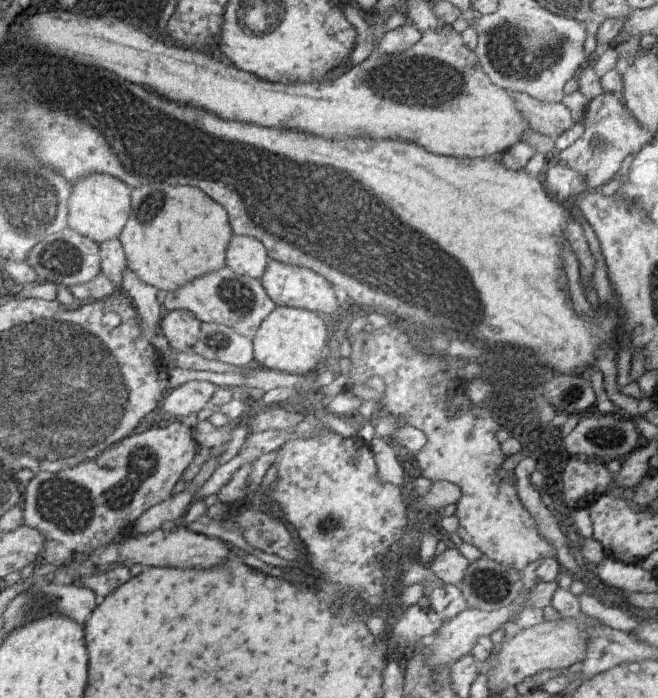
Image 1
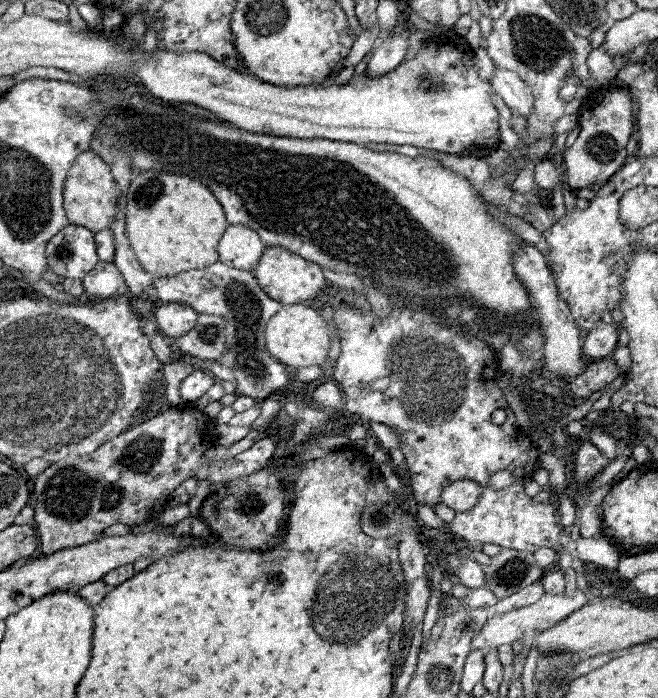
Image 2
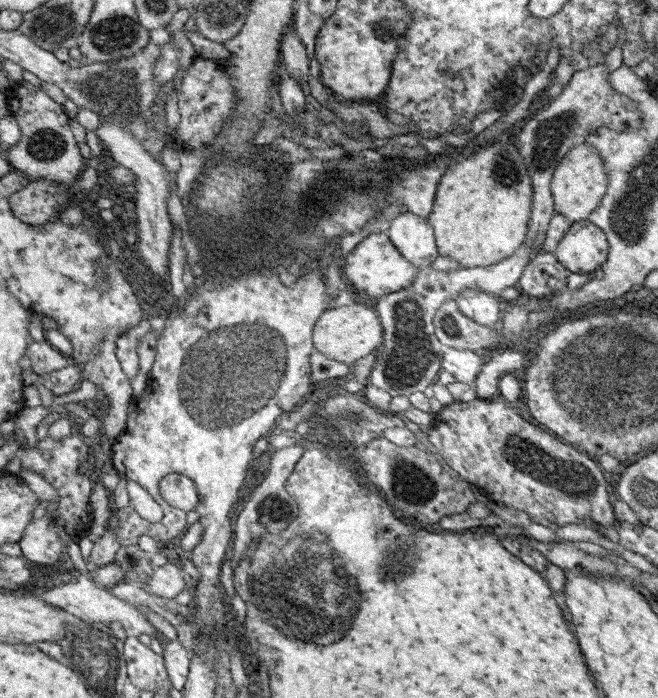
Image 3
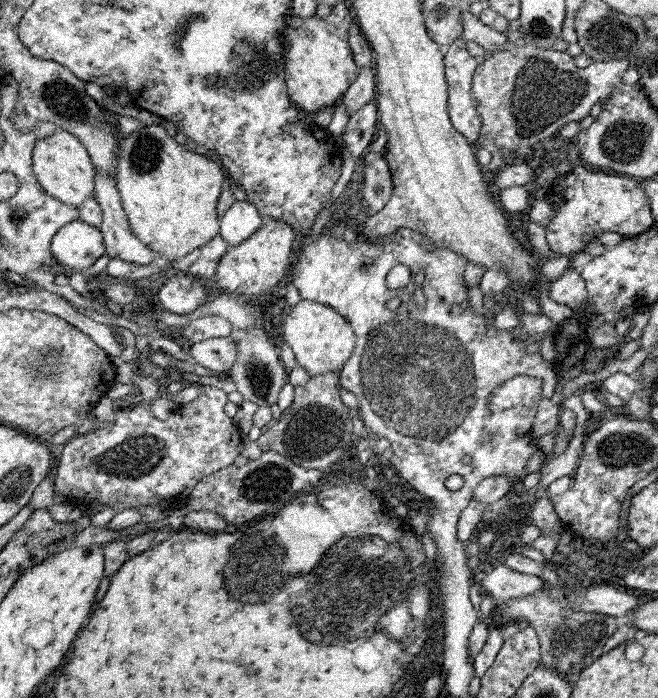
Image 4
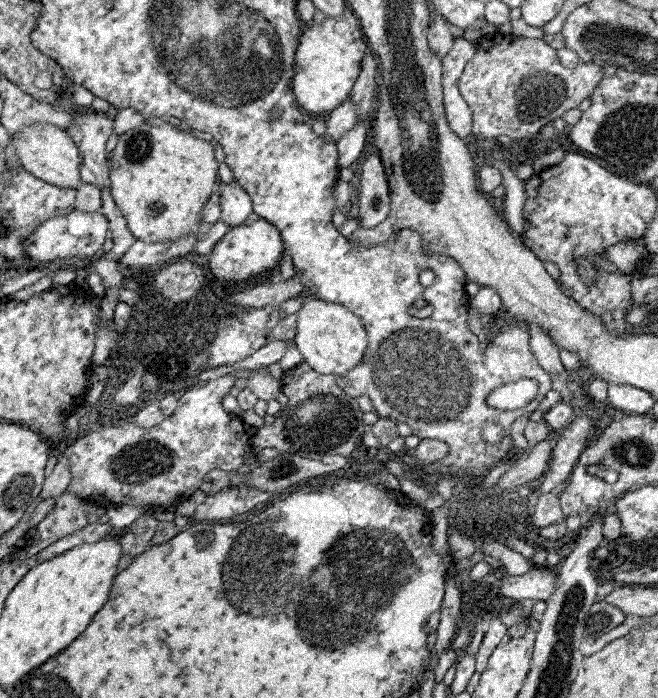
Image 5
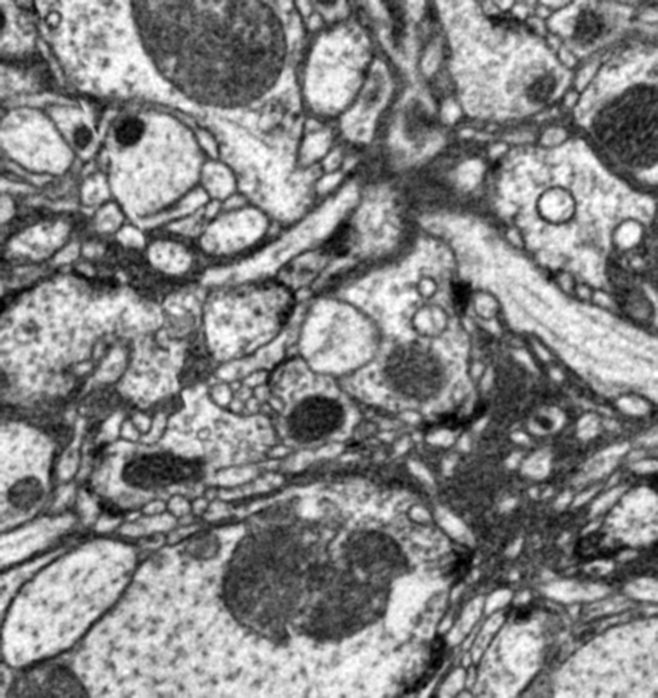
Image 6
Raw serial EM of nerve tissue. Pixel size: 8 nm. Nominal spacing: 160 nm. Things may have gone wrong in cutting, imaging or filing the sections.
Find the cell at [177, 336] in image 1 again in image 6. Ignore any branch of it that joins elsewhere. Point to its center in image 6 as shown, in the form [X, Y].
[172, 258]

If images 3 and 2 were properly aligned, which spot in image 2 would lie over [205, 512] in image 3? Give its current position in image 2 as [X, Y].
[448, 514]

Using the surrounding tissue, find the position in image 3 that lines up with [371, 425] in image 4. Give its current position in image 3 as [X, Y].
[275, 411]

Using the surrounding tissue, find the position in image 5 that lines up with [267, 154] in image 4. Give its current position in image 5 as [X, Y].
[265, 151]

